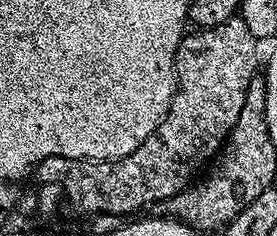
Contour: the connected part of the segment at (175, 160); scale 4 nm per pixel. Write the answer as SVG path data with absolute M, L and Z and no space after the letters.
M240 18L223 22L217 28L193 30L182 36L181 44L177 47L177 90L173 93L169 112L158 128L146 138L143 146L139 146L121 160L49 160L48 164L41 168L41 176L45 180L61 180L61 184L69 188L69 196L73 196L73 200L77 200L81 208L93 208L93 212L104 210L106 214L115 214L122 218L132 217L137 214L132 212L137 212L148 204L172 200L190 187L198 175L196 172L201 167L204 169L222 151L223 145L230 138L230 132L239 122L244 103L247 102L249 87L259 76L257 36L258 33L248 28Z

